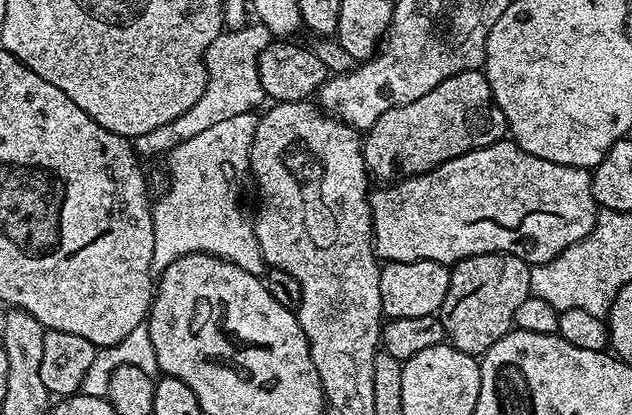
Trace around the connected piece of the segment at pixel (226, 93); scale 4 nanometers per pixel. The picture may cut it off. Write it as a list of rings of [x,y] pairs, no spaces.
[[[256,21],[245,24],[243,27],[224,30],[217,35],[215,41],[207,47],[205,65],[208,81],[202,97],[187,110],[186,113],[164,123],[157,129],[138,135],[135,140],[135,150],[138,156],[157,155],[168,153],[176,143],[187,137],[195,137],[203,133],[216,122],[238,116],[239,113],[253,111],[264,99],[262,82],[259,81],[258,59],[259,54],[273,41],[270,30]]]

